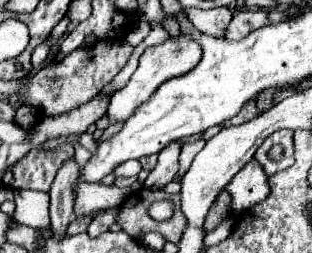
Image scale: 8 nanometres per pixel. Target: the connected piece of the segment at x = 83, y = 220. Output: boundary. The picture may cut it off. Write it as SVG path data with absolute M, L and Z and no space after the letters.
M81 216L81 218L75 218L75 220L69 224L67 234L69 234L69 236L75 236L75 234L81 234L81 232L87 232L89 224L91 224L91 216Z

